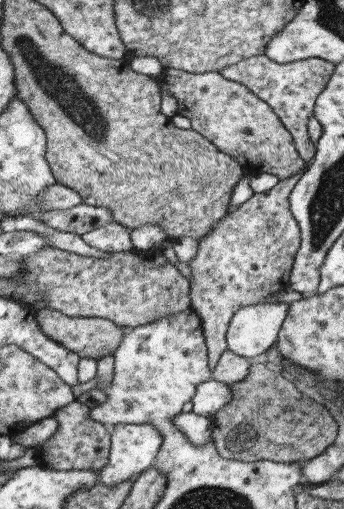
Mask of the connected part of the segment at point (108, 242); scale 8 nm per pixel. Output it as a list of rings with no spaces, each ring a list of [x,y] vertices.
[[[113,221],[80,235],[81,239],[99,251],[120,252],[132,247],[130,230]]]

